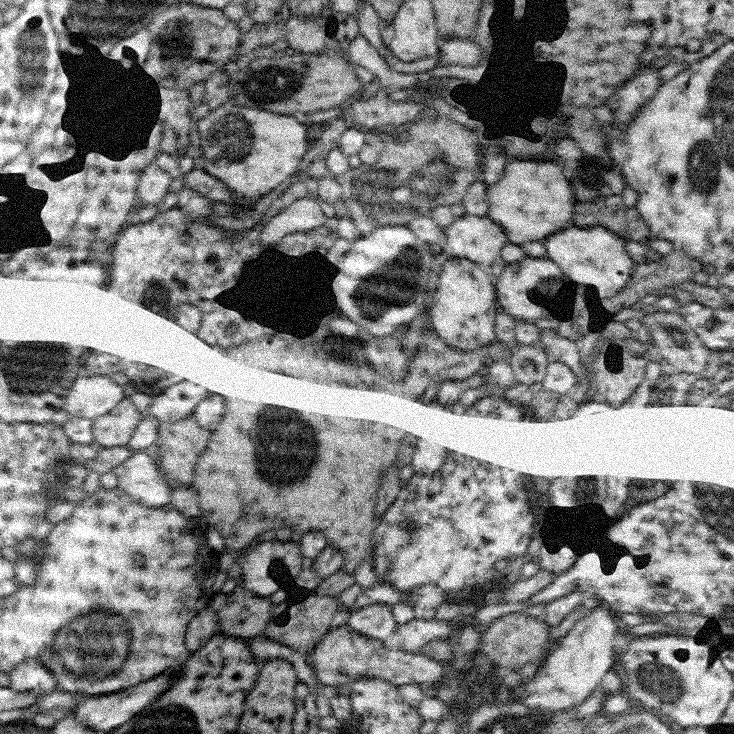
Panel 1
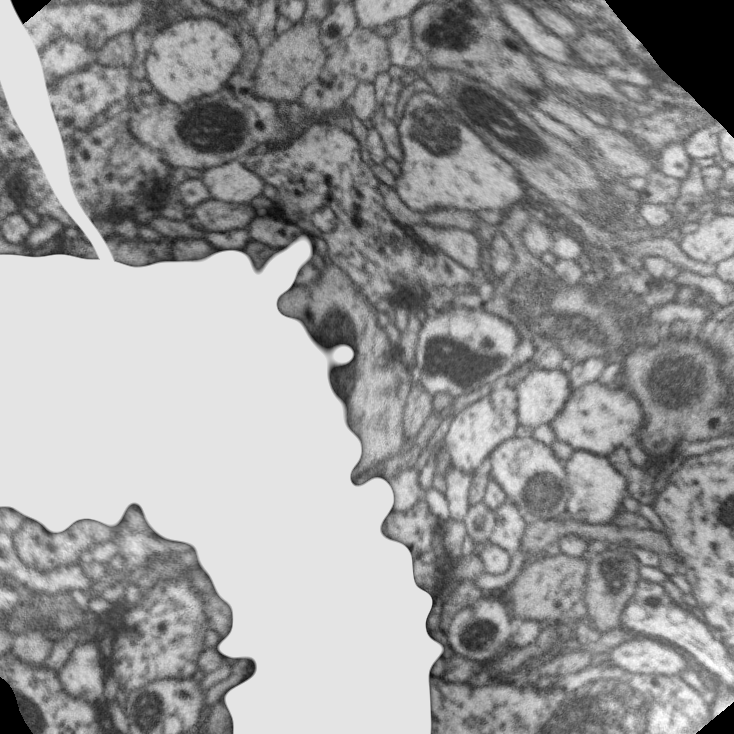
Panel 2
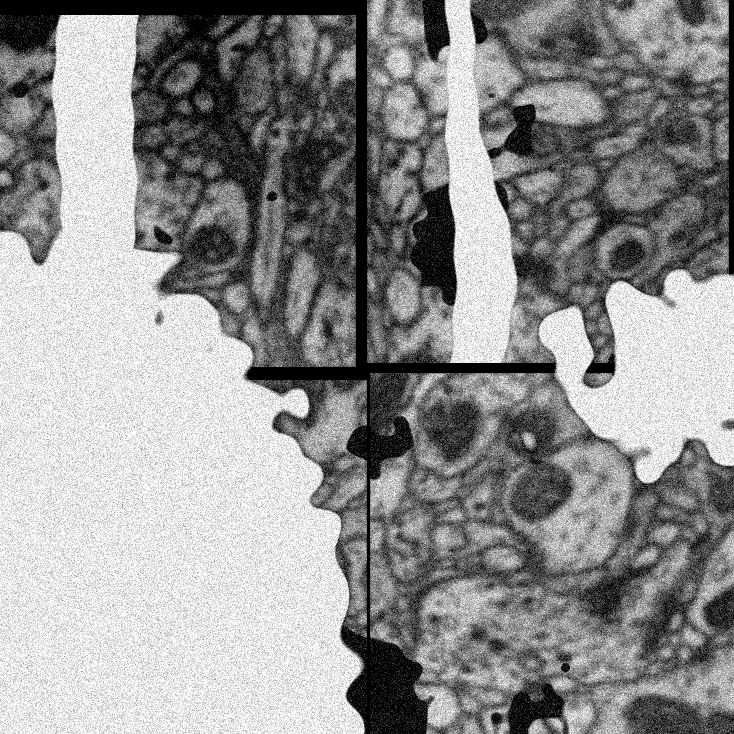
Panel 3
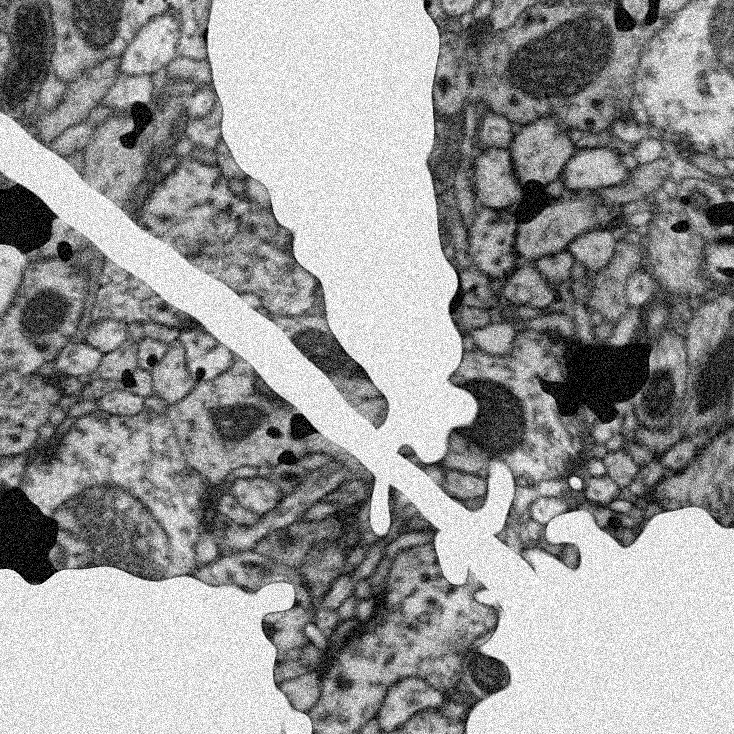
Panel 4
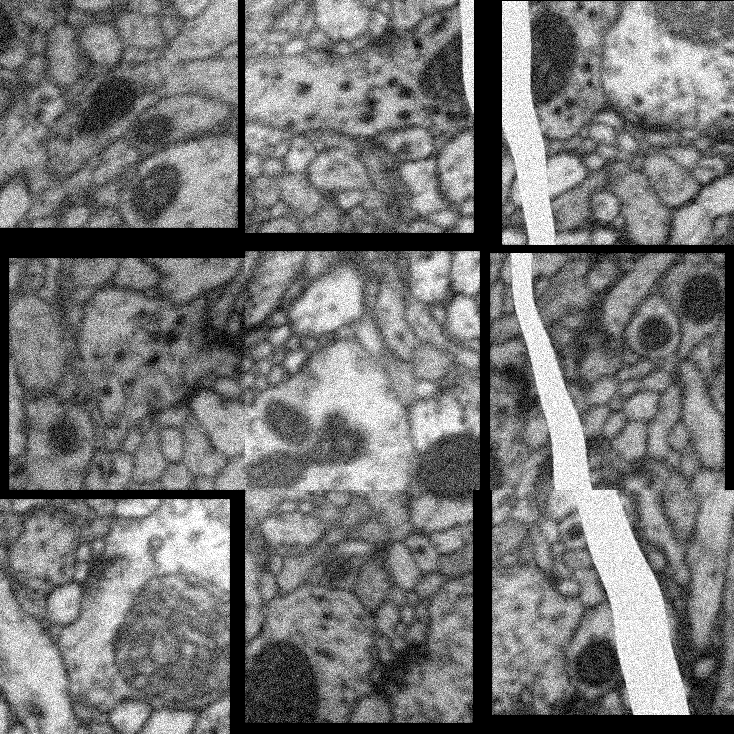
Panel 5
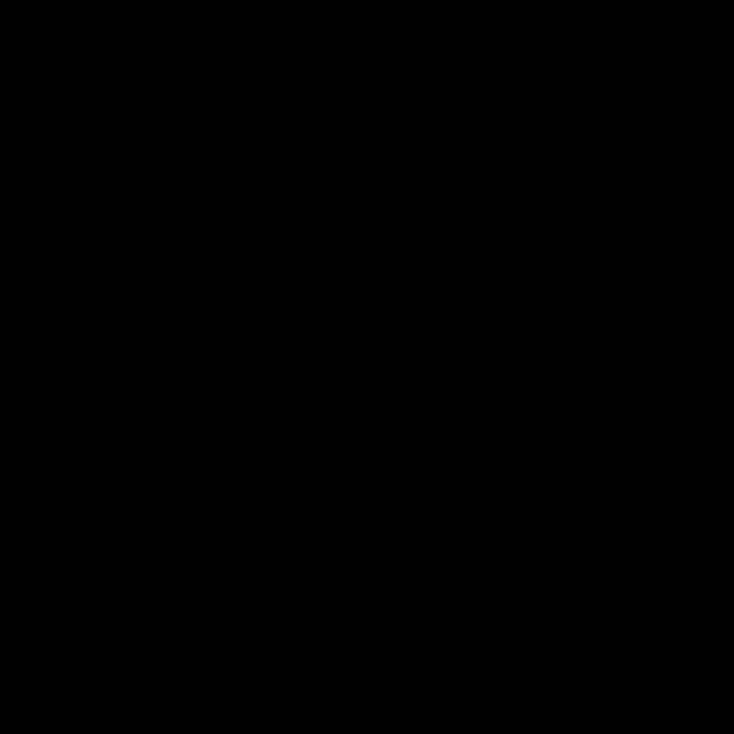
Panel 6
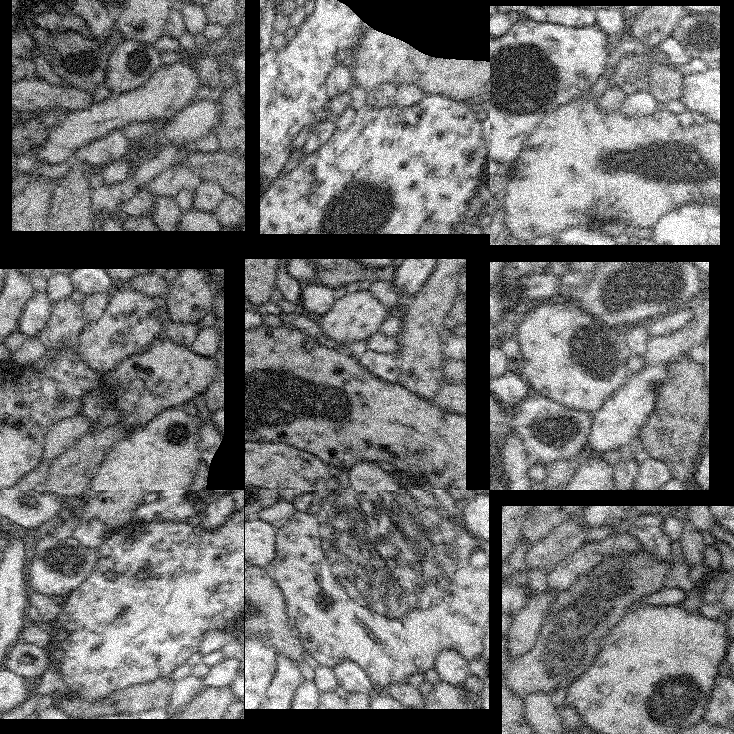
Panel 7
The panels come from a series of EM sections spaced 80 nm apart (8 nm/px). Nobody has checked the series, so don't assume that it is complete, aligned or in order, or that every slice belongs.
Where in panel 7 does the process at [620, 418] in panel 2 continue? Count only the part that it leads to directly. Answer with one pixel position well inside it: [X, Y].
[355, 316]

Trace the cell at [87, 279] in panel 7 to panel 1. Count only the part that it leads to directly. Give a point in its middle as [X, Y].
[139, 475]

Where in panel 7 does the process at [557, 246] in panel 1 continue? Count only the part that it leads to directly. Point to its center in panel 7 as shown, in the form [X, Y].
[318, 299]

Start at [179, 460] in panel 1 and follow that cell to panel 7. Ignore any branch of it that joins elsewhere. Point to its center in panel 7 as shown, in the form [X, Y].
[278, 699]

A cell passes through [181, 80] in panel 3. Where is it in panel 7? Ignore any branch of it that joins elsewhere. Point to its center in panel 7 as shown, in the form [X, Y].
[1, 689]

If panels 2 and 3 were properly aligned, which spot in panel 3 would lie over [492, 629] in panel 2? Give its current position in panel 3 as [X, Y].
[633, 242]

